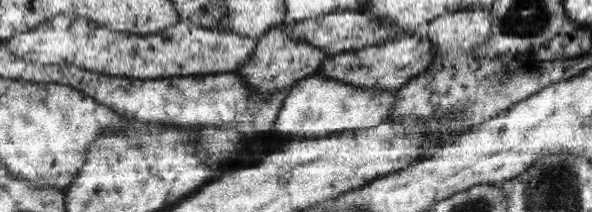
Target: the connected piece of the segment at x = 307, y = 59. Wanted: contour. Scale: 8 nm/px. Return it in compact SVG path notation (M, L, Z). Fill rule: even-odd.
M282 22L280 25L267 29L259 37L247 65L244 65L237 73L242 75L242 78L249 84L249 88L258 97L265 97L265 95L271 95L275 91L289 88L303 78L318 75L327 55L322 48L296 39L288 31L286 24Z

